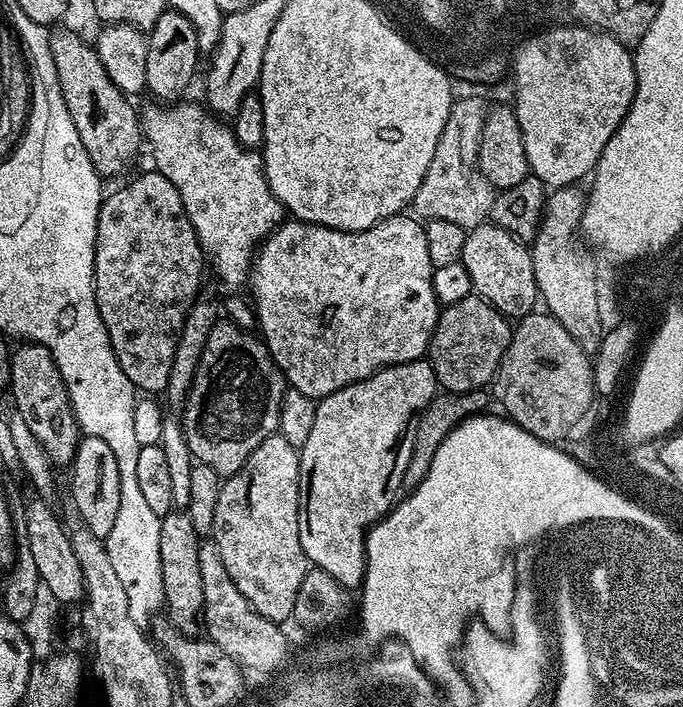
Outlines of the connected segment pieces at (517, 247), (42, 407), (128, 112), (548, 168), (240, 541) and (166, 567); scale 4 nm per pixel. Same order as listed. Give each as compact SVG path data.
M484 221L467 231L460 263L470 274L473 293L488 300L503 316L521 318L537 307L538 293L529 247L492 221Z
M31 342L21 343L21 348L11 353L12 365L10 366L10 393L14 403L14 411L25 416L26 425L29 426L31 433L41 443L43 450L47 453L53 465L71 465L75 458L76 448L79 446L82 433L80 424L76 420L76 415L70 402L70 394L62 374L52 357L52 351L41 344Z
M76 32L51 33L50 48L54 54L54 64L58 70L58 82L62 90L62 98L66 98L66 110L70 110L70 118L74 122L74 130L78 130L78 138L82 138L82 146L86 146L86 154L90 154L90 162L94 162L94 170L102 178L120 176L136 160L136 151L142 148L142 120L138 108L125 96L118 86L106 74L106 66L102 66L102 58L98 58L95 47L88 44Z
M585 26L552 27L556 28L536 32L517 46L512 64L510 60L510 76L512 72L512 80L516 83L514 111L522 130L531 175L555 190L579 185L579 180L595 169L606 142L610 142L620 128L636 96L636 66L629 45L609 32Z
M279 434L266 438L250 458L232 476L223 481L220 493L216 496L216 505L212 508L211 539L216 541L218 554L226 562L226 574L238 586L242 598L246 598L248 607L265 618L285 622L293 619L295 599L303 576L310 567L302 542L298 538L298 514L300 513L300 454L297 448L290 446L286 438Z
M173 510L160 517L158 555L162 557L162 586L164 587L164 608L172 615L183 635L192 638L197 635L198 621L204 615L202 598L202 573L198 566L198 550L202 536L196 533L196 524L184 510Z

